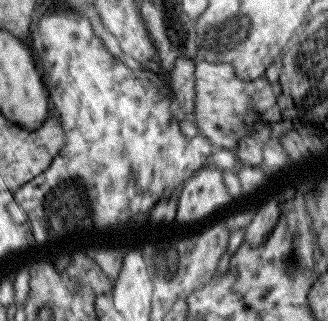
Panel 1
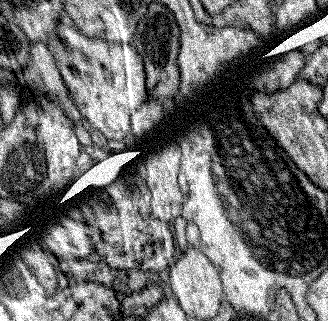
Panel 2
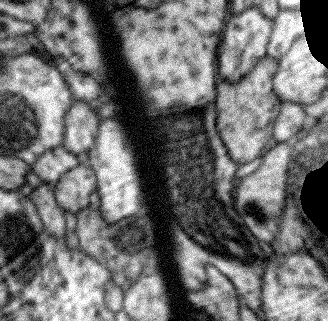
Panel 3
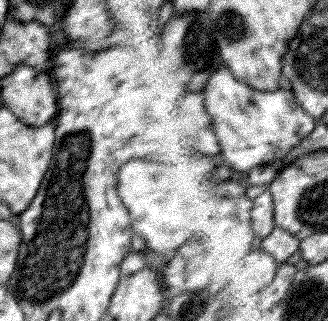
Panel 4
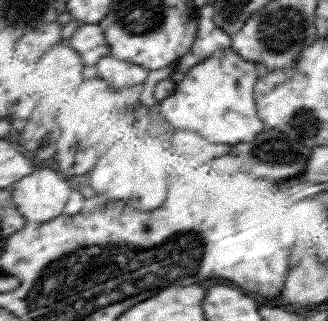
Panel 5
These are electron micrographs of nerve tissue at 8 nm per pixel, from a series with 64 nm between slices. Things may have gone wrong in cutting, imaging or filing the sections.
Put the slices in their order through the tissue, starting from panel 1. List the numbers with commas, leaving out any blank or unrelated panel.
1, 3, 4, 5, 2

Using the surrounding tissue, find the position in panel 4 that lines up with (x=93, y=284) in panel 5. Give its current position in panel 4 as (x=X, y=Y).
(x=57, y=238)

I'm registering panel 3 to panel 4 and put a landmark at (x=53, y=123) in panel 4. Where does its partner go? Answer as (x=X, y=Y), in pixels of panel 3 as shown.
(x=215, y=91)

